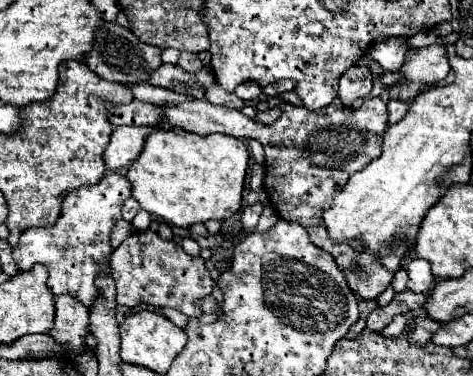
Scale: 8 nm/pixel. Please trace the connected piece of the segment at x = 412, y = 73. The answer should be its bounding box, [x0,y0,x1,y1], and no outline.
[387,44,449,102]

